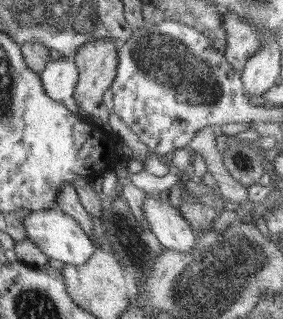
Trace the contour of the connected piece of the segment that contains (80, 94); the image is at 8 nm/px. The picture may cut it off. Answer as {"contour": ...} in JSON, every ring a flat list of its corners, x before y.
{"contour":[[112,39,88,41,80,45,73,58,78,70,77,84,73,93,75,104,91,117,91,123,99,126,108,135,116,133,108,124,110,111,104,105,103,95,106,90,111,88,114,78,117,76,118,47,118,42,114,42]]}

